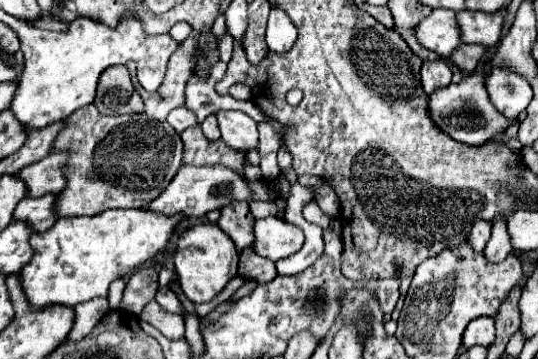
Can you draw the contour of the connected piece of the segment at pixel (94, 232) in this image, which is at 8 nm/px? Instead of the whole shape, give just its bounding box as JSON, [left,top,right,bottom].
[16,209,182,311]

